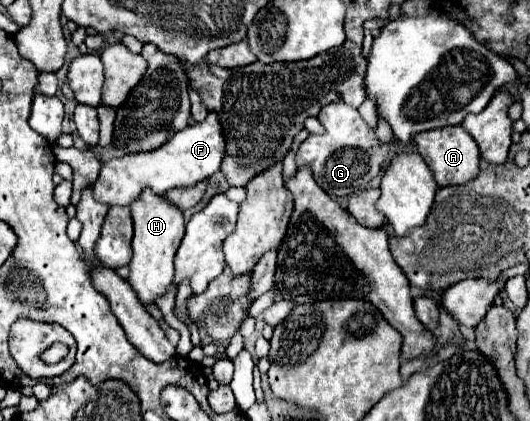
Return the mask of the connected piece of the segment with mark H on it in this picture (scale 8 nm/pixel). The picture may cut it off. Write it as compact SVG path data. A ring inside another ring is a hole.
M143 190L141 196L131 204L131 218L133 218L133 258L129 262L129 284L135 290L139 302L143 306L151 306L161 298L173 284L175 276L175 252L185 234L185 222L181 210L171 206L163 196L153 194L151 190Z

